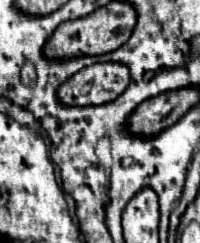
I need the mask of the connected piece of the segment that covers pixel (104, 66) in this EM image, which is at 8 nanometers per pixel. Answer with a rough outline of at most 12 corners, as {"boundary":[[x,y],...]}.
{"boundary":[[95,63],[57,89],[69,107],[115,101],[129,85],[121,63]]}

